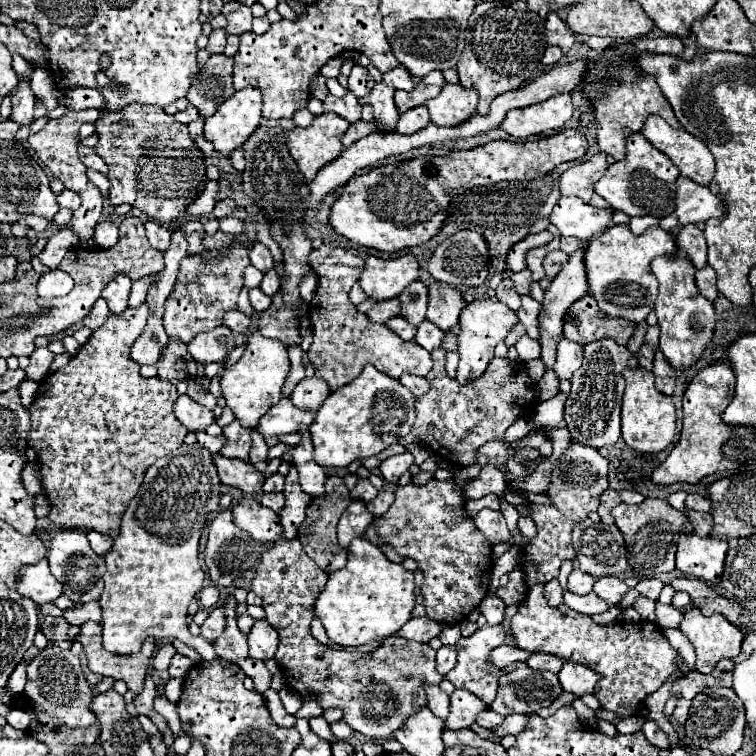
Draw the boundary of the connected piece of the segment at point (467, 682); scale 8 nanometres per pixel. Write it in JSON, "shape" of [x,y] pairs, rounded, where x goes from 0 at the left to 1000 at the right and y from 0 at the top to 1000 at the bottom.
{"shape":[[[642,827],[639,832],[628,835],[623,843],[618,843],[618,845],[610,843],[607,851],[604,851],[604,864],[607,864],[604,880],[602,880],[602,885],[597,885],[589,896],[591,896],[604,911],[615,911],[615,914],[631,919],[634,925],[639,925],[644,933],[649,933],[649,925],[655,925],[657,898],[660,898],[660,893],[663,893],[663,885],[655,888],[655,882],[649,882],[649,877],[644,877],[644,866],[649,864],[649,858],[665,853],[665,851],[668,851],[668,843],[671,843],[671,837],[668,837],[668,832],[665,832],[665,827],[652,827],[652,829]]]}

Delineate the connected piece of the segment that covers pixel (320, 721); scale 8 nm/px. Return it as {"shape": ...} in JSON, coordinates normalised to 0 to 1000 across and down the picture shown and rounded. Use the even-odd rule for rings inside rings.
{"shape":[[[414,948],[414,951],[409,951],[409,962],[411,962],[411,967],[414,967],[419,975],[425,975],[425,978],[430,978],[430,980],[435,980],[435,983],[443,980],[443,975],[440,975],[440,970],[438,970],[438,964],[435,964],[435,956],[433,956],[427,948]]]}

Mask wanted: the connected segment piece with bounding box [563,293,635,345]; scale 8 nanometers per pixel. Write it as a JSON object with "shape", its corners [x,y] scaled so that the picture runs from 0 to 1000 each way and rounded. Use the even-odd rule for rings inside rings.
{"shape":[[[779,388],[763,396],[745,419],[745,446],[766,456],[776,456],[798,446],[813,448],[819,456],[829,456],[837,438],[837,425],[813,419],[806,422],[798,411],[792,411],[787,393]]]}

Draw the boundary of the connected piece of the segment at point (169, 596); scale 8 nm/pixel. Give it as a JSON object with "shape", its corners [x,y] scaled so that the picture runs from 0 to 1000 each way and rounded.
{"shape":[[[242,589],[231,597],[231,602],[221,602],[208,607],[192,626],[192,636],[184,652],[173,660],[168,676],[160,687],[157,710],[152,713],[149,724],[142,729],[139,747],[142,758],[136,761],[139,779],[131,790],[131,800],[136,808],[136,856],[152,866],[176,866],[187,858],[194,843],[205,845],[237,845],[245,853],[255,856],[266,864],[271,874],[287,872],[284,858],[269,843],[258,843],[247,832],[247,800],[261,787],[261,782],[271,774],[271,755],[263,747],[261,726],[266,700],[271,697],[276,679],[290,673],[290,649],[292,639],[282,615],[282,604],[274,594],[258,589]]]}

